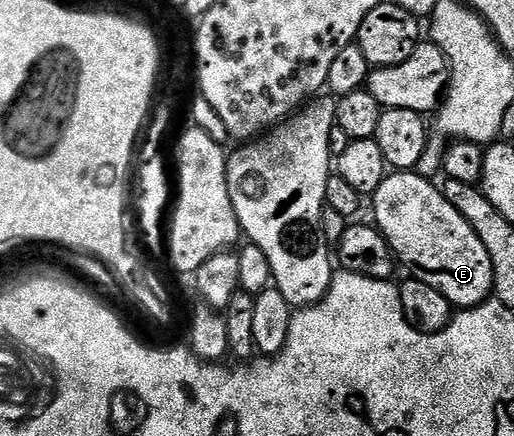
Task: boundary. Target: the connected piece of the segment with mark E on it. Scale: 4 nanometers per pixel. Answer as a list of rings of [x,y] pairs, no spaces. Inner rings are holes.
[[[393,171],[371,195],[376,228],[385,237],[394,258],[410,269],[416,280],[428,283],[458,310],[470,309],[490,300],[493,291],[491,255],[479,235],[447,203],[440,188],[416,171]]]

